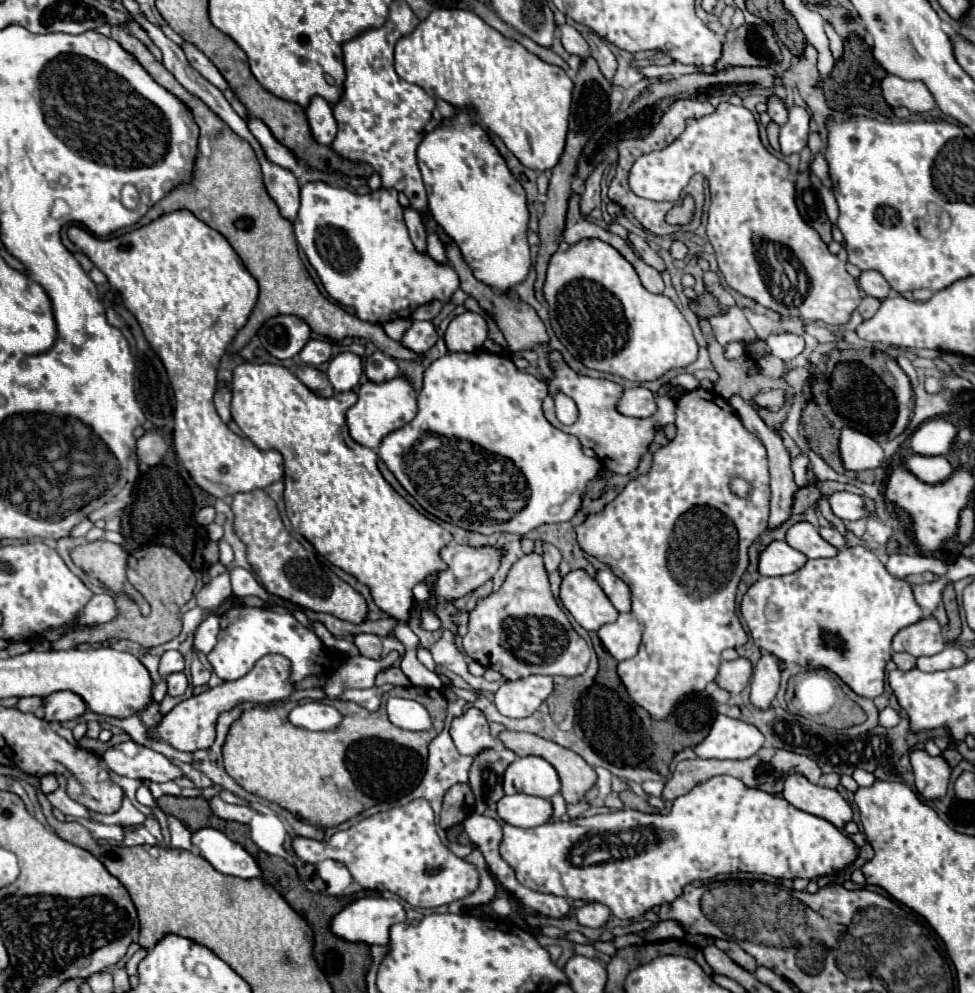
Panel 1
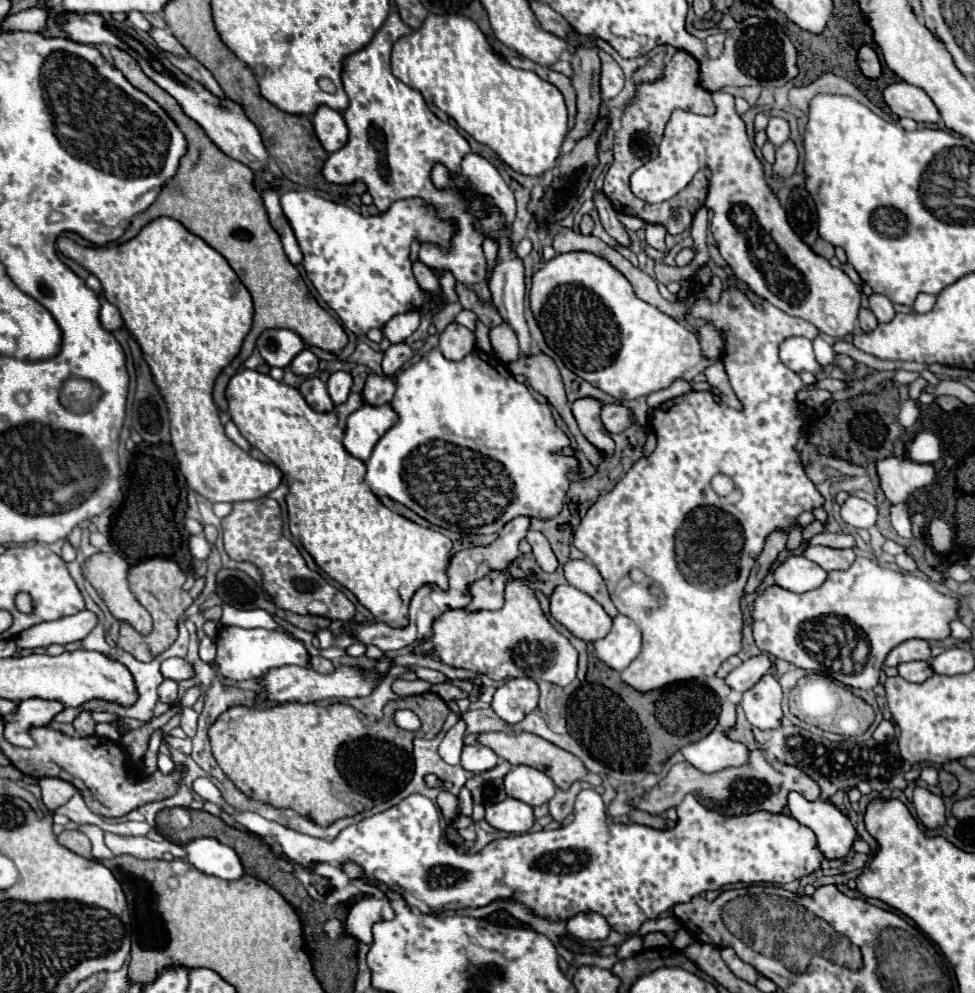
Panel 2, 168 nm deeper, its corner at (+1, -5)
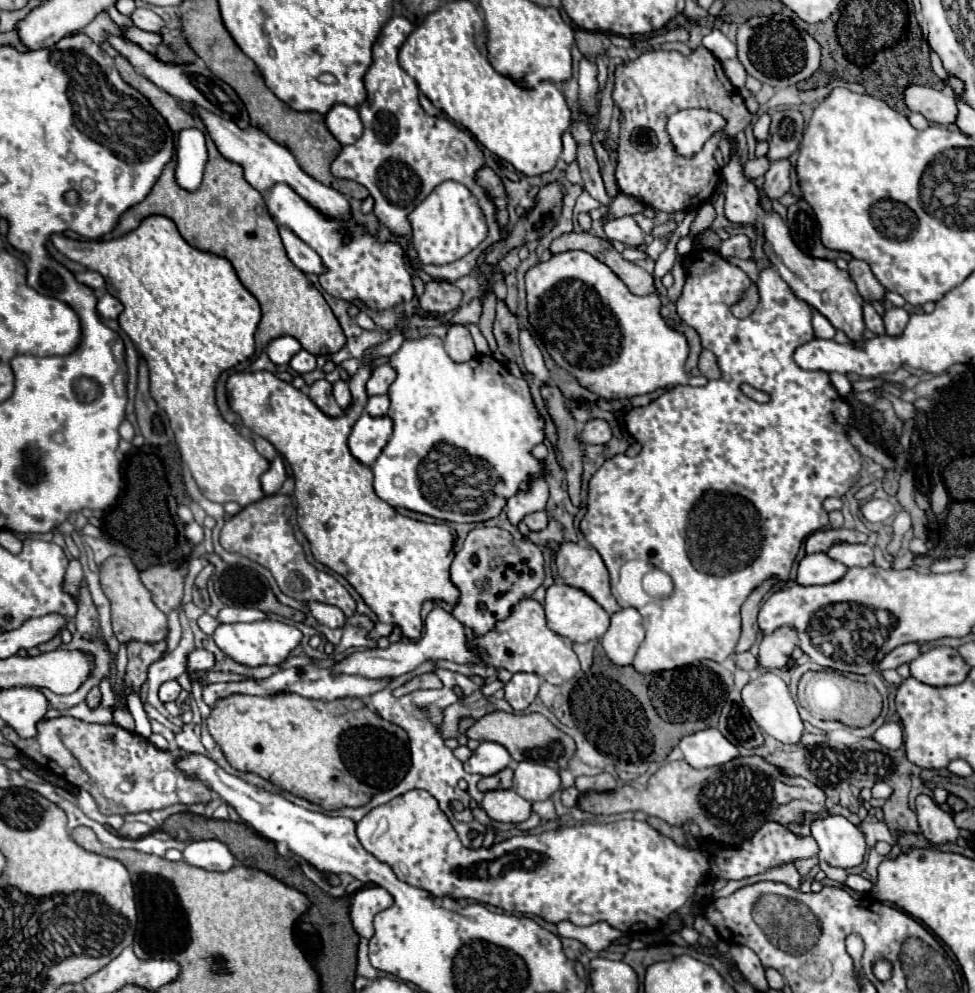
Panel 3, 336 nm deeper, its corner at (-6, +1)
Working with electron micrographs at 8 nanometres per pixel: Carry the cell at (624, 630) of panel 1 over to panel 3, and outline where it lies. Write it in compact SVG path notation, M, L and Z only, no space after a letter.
M623 608L611 614L611 626L603 634L601 644L607 658L617 666L629 666L637 648L645 638L643 618L635 608Z

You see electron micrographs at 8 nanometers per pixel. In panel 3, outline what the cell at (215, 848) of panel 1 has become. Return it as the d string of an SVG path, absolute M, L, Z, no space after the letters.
M193 840L183 850L183 856L191 866L197 866L203 870L227 872L235 866L235 856L219 840Z

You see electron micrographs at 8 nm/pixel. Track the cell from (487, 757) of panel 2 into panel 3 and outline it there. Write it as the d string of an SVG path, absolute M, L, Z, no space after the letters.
M481 742L479 748L471 754L471 758L465 762L465 770L471 774L491 776L511 764L509 752L495 742Z

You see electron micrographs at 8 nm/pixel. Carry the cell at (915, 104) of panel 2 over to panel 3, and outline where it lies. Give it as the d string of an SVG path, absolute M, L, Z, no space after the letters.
M911 84L903 92L903 100L911 112L923 114L929 122L951 124L957 118L957 104L951 92L929 86Z

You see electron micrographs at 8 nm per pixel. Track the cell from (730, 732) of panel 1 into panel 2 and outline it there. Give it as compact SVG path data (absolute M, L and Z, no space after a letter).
M718 730L710 732L700 742L684 746L680 752L686 762L704 774L712 774L730 766L742 766L748 762L748 748L740 742L730 740Z

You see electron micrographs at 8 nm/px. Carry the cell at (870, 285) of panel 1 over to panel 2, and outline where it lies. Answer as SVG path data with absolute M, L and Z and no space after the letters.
M872 294L870 296L870 310L874 312L874 316L876 316L876 320L880 324L890 322L894 318L894 314L896 314L894 304L886 296L880 296L880 294Z

